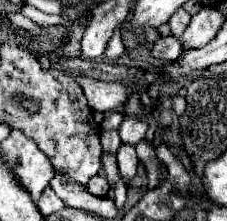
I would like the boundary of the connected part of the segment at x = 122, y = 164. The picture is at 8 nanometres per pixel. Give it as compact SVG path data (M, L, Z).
M122 144L118 154L118 168L120 168L120 176L124 176L126 180L134 180L136 178L136 170L138 170L138 156L134 146L130 144Z

